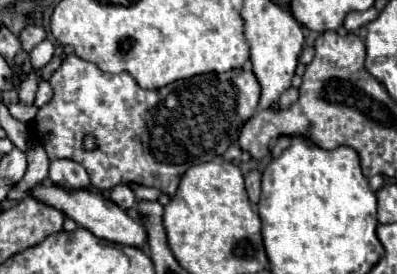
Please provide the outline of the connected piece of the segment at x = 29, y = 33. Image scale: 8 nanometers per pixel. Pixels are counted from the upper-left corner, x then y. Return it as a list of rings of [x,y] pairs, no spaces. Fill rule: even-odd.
[[[37,24],[25,26],[25,28],[21,30],[21,34],[19,34],[19,40],[21,40],[25,52],[31,52],[33,46],[37,46],[37,44],[39,44],[41,40],[45,40],[45,38],[47,38],[45,28],[43,28],[43,26],[37,26]]]

